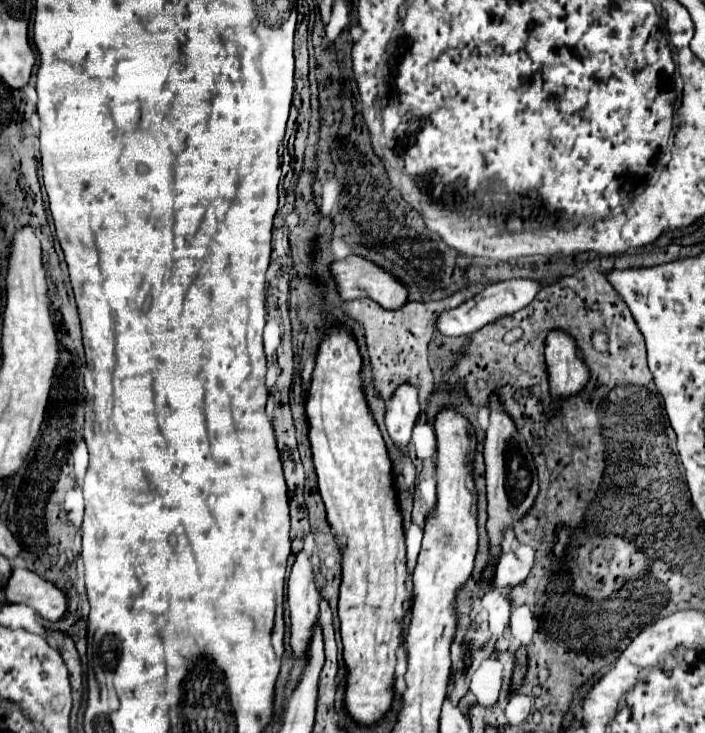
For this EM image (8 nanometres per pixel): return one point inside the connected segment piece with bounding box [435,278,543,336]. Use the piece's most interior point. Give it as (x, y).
(506, 297)

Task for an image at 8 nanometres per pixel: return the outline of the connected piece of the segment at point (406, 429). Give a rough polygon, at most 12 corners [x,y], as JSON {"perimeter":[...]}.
{"perimeter":[[405,382],[389,400],[387,432],[409,444],[417,414],[417,388]]}

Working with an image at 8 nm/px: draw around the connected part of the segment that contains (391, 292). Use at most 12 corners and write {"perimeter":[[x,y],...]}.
{"perimeter":[[361,256],[333,262],[343,300],[371,298],[385,310],[409,300],[407,286]]}

